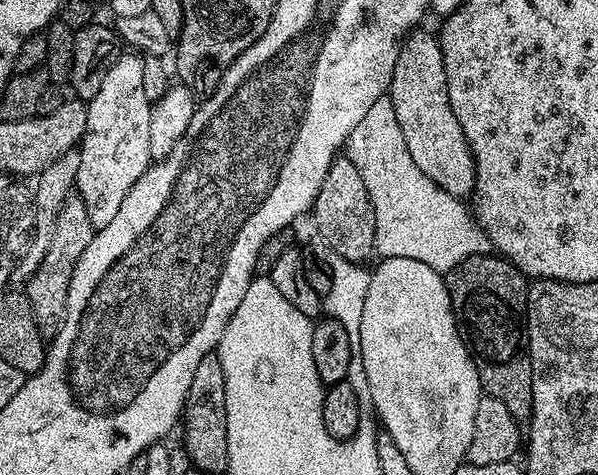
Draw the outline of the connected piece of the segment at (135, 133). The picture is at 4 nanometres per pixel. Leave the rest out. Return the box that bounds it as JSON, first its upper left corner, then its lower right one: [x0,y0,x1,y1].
[76,53,152,229]

